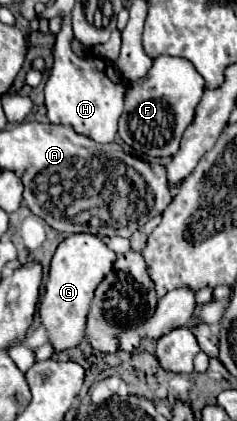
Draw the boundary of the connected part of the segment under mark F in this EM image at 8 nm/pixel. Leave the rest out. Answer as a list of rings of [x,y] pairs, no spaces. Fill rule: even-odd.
[[[157,55],[149,73],[127,85],[125,105],[119,119],[119,137],[145,157],[173,157],[181,143],[181,135],[189,123],[193,123],[203,89],[205,79],[201,79],[193,63],[181,57]]]

